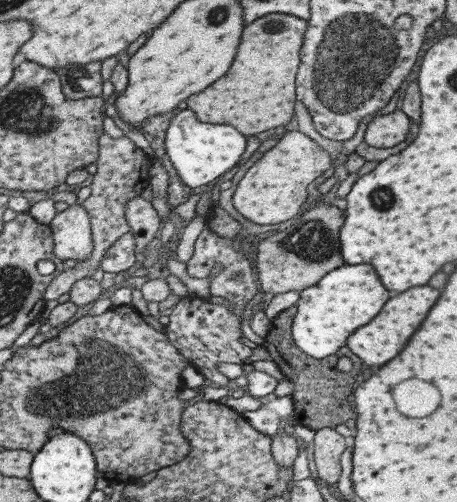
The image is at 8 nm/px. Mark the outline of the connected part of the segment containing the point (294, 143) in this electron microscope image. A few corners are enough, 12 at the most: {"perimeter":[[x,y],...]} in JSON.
{"perimeter":[[287,133],[237,183],[235,209],[257,225],[293,219],[332,165]]}

